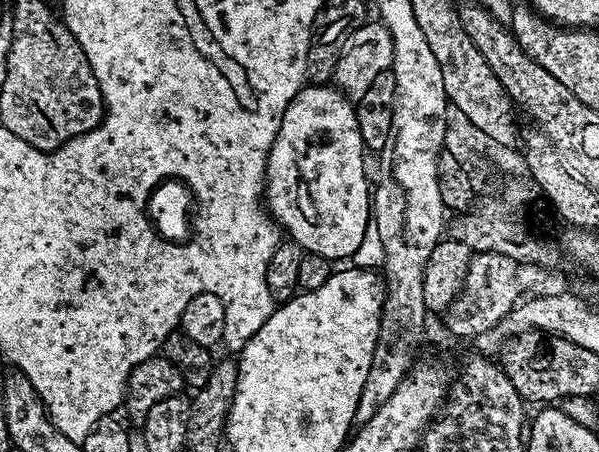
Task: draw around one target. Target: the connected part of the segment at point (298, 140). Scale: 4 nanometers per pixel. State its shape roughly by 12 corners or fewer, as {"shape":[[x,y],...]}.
{"shape":[[295,92],[266,210],[290,242],[350,260],[373,219],[352,100]]}

